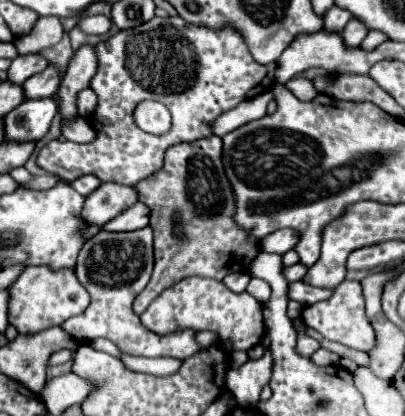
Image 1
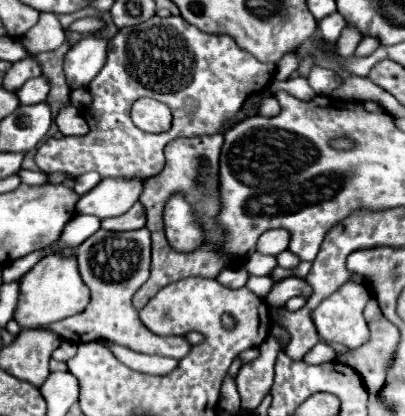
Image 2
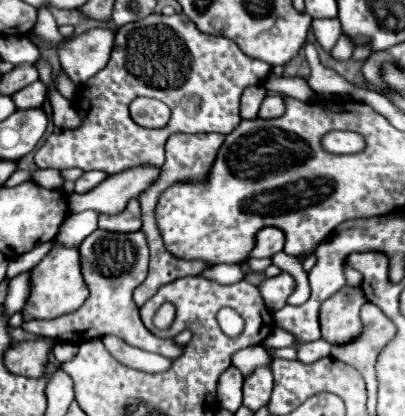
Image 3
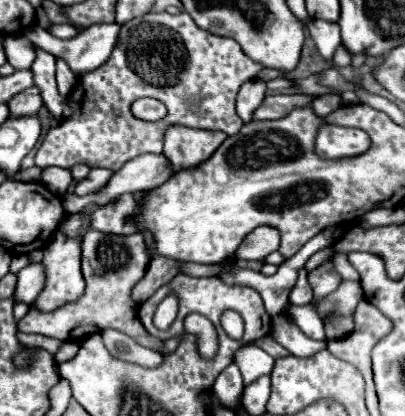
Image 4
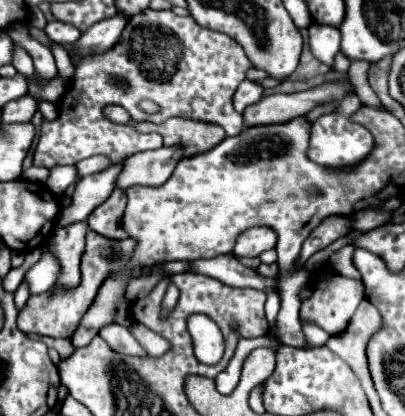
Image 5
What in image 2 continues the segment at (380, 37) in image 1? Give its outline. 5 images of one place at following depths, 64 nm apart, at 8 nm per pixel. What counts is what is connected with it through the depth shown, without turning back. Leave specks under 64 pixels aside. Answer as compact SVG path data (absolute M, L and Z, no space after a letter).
M366 36L366 38L362 38L362 42L358 44L358 48L356 48L356 56L368 56L370 52L374 52L376 48L380 46L380 40L376 40L374 36Z

